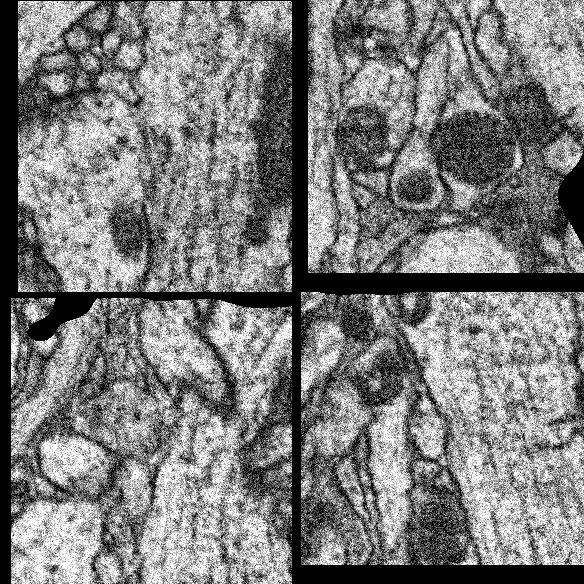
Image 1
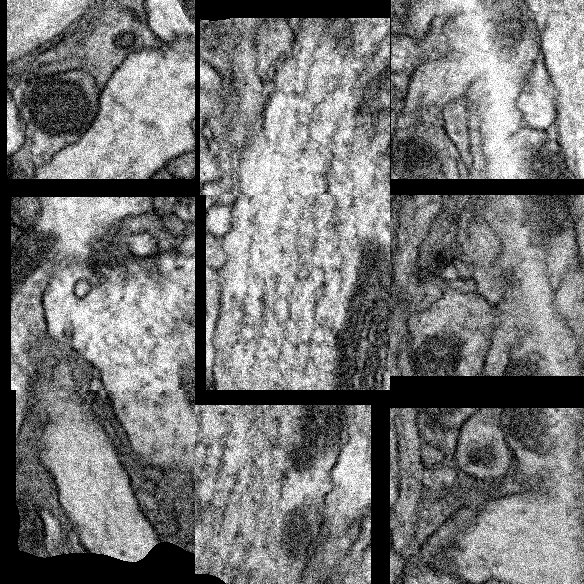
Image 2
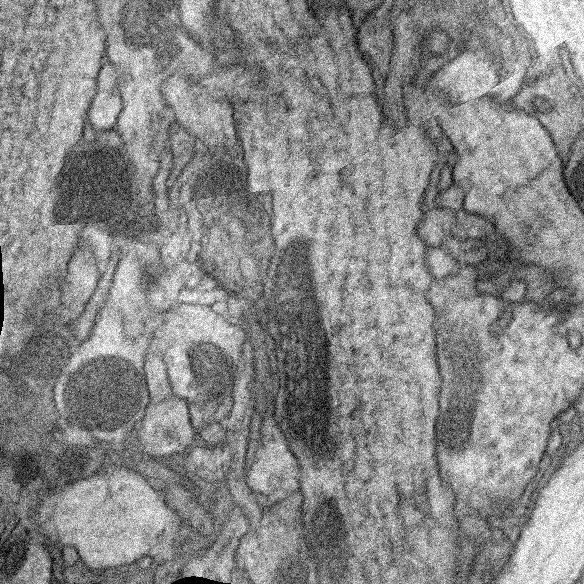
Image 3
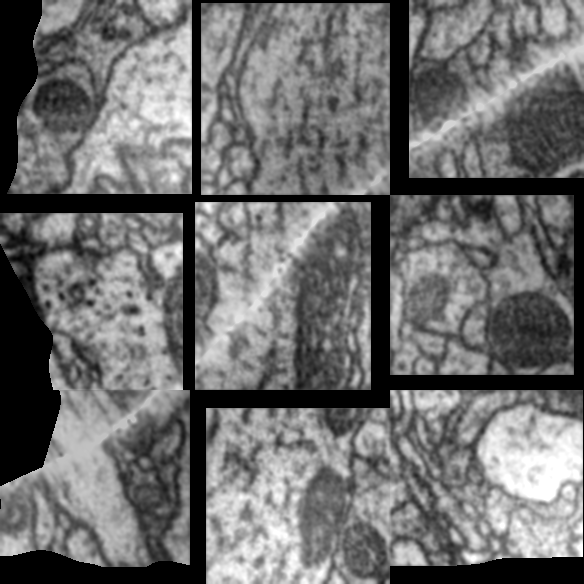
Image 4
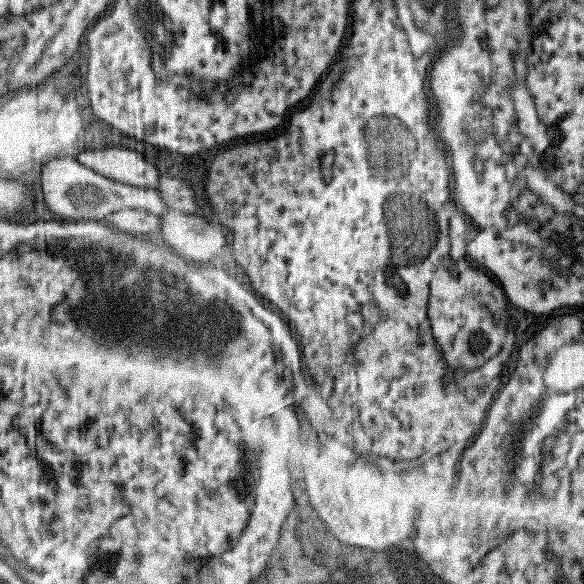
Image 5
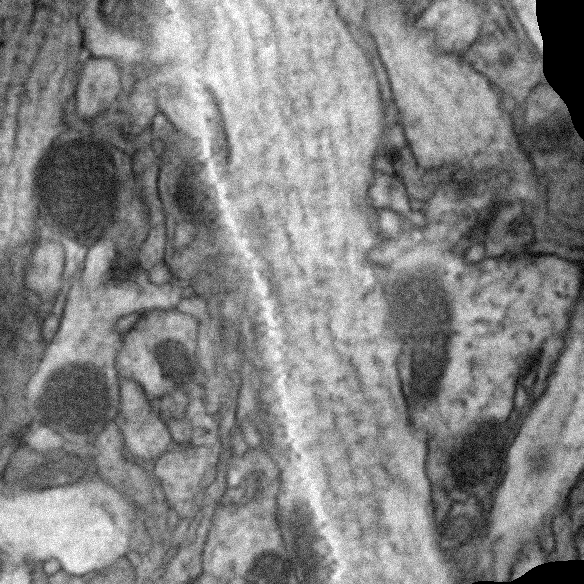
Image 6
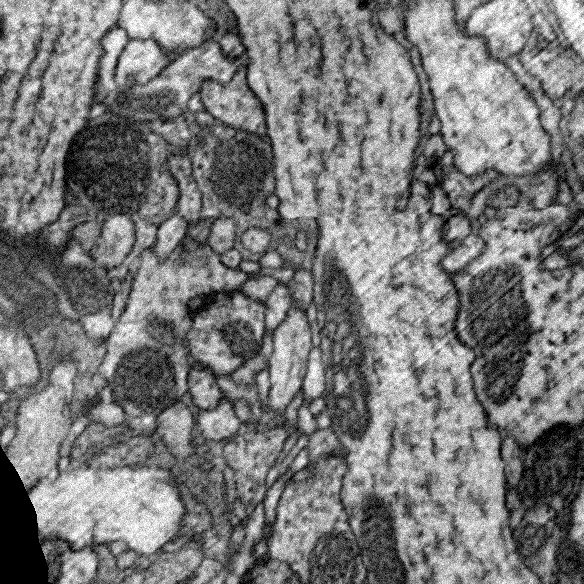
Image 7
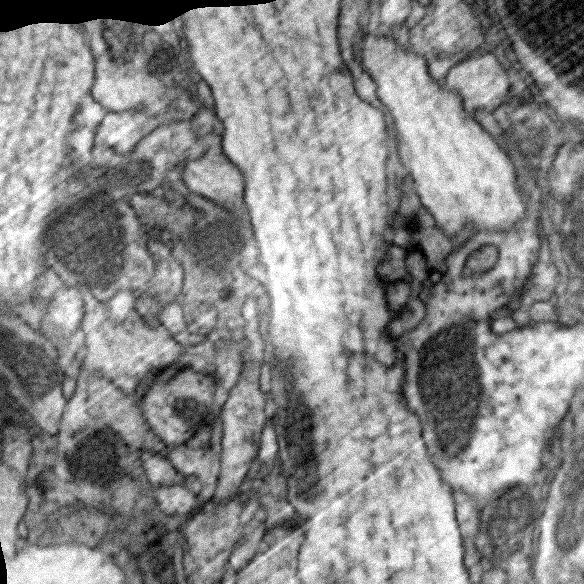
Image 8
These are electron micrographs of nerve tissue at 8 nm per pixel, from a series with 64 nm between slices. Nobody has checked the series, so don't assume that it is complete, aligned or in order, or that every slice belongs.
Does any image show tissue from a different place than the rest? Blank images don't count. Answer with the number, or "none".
5

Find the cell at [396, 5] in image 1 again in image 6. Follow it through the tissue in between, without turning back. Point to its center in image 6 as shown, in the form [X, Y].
[88, 191]

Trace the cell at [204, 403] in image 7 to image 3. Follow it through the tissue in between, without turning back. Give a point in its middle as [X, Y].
[157, 374]

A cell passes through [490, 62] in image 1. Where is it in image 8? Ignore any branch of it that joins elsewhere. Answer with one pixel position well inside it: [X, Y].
[62, 314]

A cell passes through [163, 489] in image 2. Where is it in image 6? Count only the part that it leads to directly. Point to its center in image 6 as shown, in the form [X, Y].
[440, 468]

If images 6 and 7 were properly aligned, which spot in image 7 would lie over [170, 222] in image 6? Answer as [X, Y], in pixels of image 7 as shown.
[206, 205]

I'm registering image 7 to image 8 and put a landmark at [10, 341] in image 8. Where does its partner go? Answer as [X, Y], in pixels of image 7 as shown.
[61, 260]

